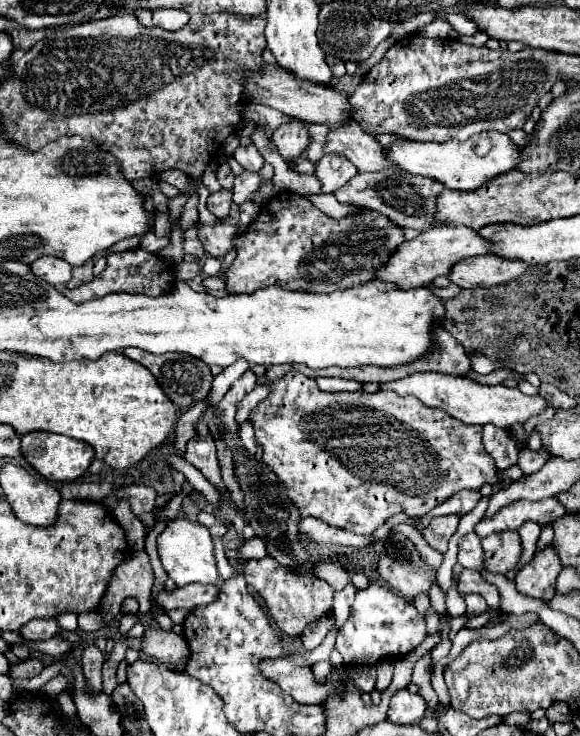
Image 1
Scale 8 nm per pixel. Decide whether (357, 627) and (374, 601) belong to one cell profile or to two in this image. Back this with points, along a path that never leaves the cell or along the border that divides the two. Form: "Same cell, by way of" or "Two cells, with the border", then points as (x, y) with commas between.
Same cell, by way of (365, 611)

